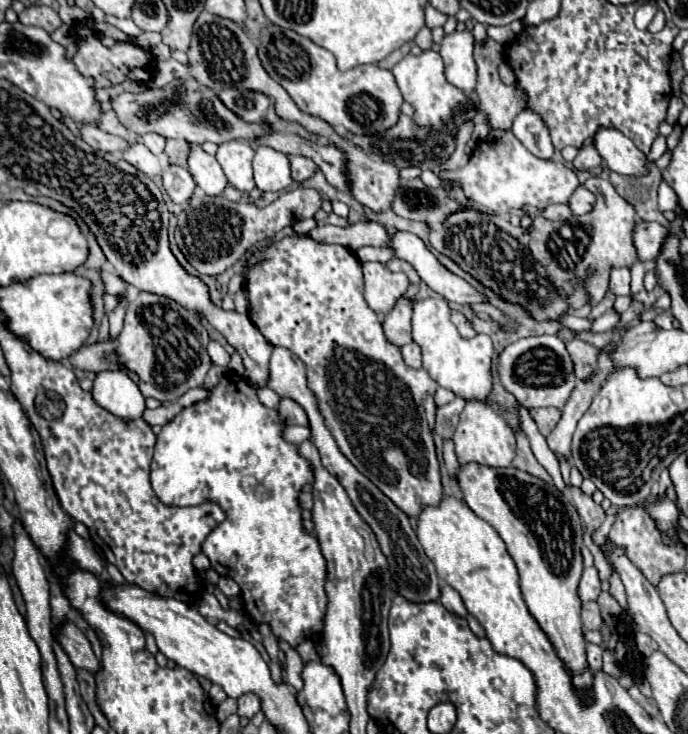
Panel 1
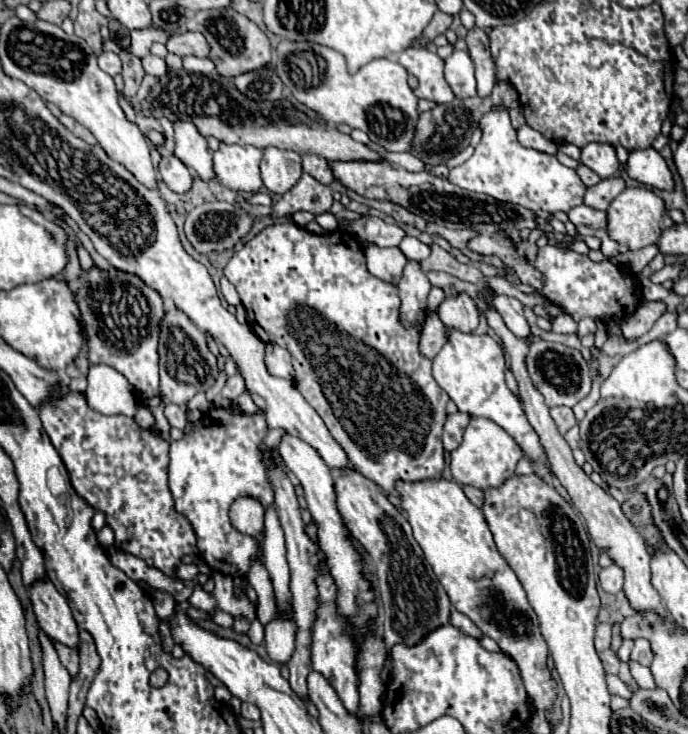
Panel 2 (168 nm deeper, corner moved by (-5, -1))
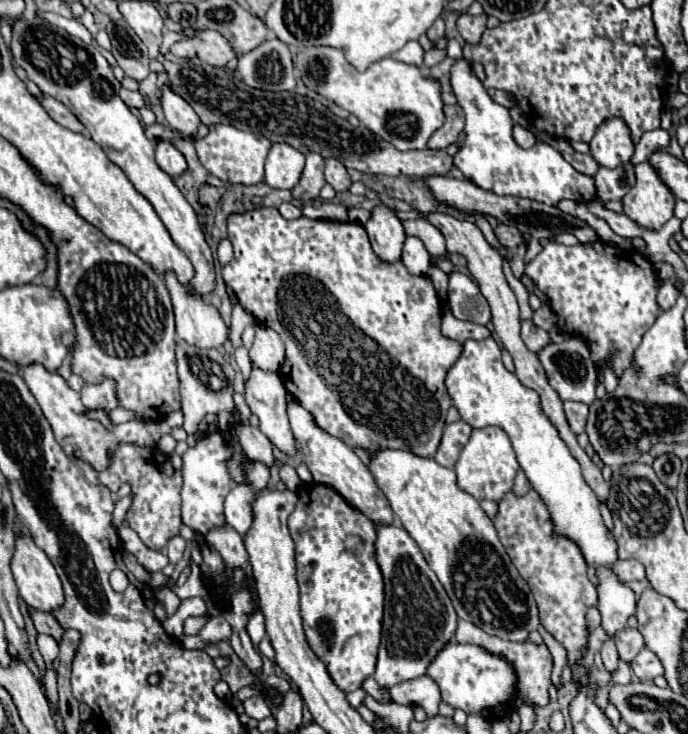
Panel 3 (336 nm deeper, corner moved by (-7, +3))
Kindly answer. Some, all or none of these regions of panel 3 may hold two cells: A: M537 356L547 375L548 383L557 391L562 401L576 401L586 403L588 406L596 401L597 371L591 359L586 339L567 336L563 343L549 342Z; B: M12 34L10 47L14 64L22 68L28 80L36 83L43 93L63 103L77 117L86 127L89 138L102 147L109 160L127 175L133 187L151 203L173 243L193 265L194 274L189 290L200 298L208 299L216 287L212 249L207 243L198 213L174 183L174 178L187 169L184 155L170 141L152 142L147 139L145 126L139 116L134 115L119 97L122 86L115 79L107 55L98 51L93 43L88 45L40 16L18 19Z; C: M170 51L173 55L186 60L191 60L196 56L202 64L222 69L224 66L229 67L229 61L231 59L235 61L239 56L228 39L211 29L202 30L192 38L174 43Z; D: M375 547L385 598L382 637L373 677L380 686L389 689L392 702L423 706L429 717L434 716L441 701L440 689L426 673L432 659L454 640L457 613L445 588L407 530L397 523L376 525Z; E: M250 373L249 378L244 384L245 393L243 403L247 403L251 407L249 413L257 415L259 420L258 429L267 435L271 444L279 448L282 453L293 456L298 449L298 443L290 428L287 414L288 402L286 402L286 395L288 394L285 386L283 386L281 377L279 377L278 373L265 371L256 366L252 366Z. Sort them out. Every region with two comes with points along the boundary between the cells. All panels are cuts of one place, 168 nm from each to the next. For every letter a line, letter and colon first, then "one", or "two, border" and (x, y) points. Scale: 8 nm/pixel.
A: one
B: two, border (154, 142), (153, 154), (155, 161), (173, 178)
C: one
D: two, border (425, 675), (398, 682), (388, 688)
E: one

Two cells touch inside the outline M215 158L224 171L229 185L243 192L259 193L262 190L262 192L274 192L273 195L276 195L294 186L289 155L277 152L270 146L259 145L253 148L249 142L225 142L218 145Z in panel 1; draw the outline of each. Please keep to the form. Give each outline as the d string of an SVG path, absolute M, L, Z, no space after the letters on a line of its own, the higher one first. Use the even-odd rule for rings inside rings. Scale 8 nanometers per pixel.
M230 141L218 145L215 158L220 164L229 185L252 193L257 186L253 177L255 149L249 142Z
M259 145L254 148L253 177L257 186L256 192L274 192L273 195L286 191L294 186L291 177L289 155Z

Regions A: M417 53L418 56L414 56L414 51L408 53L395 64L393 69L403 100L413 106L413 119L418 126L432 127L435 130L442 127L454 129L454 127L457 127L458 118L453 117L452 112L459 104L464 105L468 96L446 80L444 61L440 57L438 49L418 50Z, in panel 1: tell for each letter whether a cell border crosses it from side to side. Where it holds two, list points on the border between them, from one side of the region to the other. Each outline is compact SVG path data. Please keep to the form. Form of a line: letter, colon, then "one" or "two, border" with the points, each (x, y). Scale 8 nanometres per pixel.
A: one

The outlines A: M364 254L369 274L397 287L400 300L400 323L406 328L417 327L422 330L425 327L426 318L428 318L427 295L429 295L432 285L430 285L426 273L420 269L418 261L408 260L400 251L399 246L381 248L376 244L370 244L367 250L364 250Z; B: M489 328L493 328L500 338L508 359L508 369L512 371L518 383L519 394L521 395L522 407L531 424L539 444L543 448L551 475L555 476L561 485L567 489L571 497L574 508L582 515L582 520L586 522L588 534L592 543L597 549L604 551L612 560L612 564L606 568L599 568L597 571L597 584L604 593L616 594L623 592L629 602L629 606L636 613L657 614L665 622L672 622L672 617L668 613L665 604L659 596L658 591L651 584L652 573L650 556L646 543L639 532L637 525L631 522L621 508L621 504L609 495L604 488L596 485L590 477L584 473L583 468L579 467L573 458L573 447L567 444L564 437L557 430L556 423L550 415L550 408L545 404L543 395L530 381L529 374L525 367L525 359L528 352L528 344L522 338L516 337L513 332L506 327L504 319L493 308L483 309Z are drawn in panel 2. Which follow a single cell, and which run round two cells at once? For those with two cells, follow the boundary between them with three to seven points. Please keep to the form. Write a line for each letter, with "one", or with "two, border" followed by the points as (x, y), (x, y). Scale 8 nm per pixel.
A: two, border (408, 260), (401, 272), (401, 277), (397, 281), (397, 285)
B: two, border (612, 564), (616, 564), (622, 571), (622, 591)

